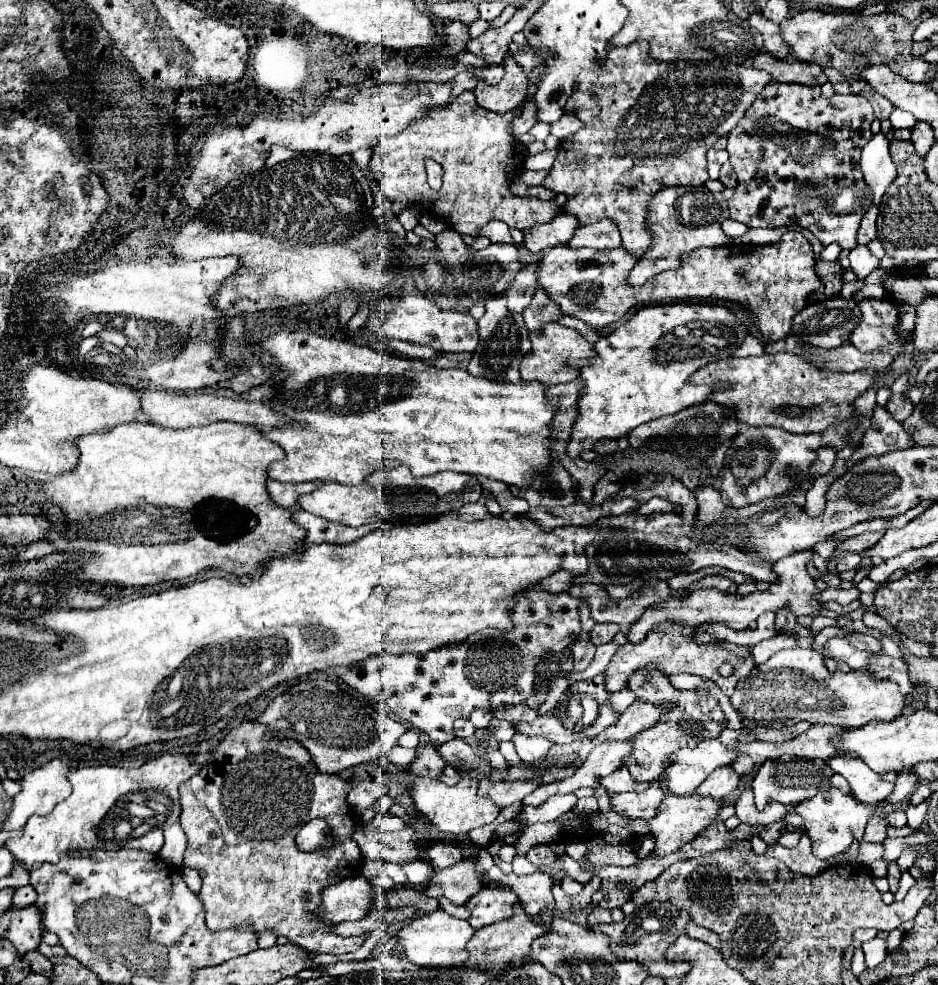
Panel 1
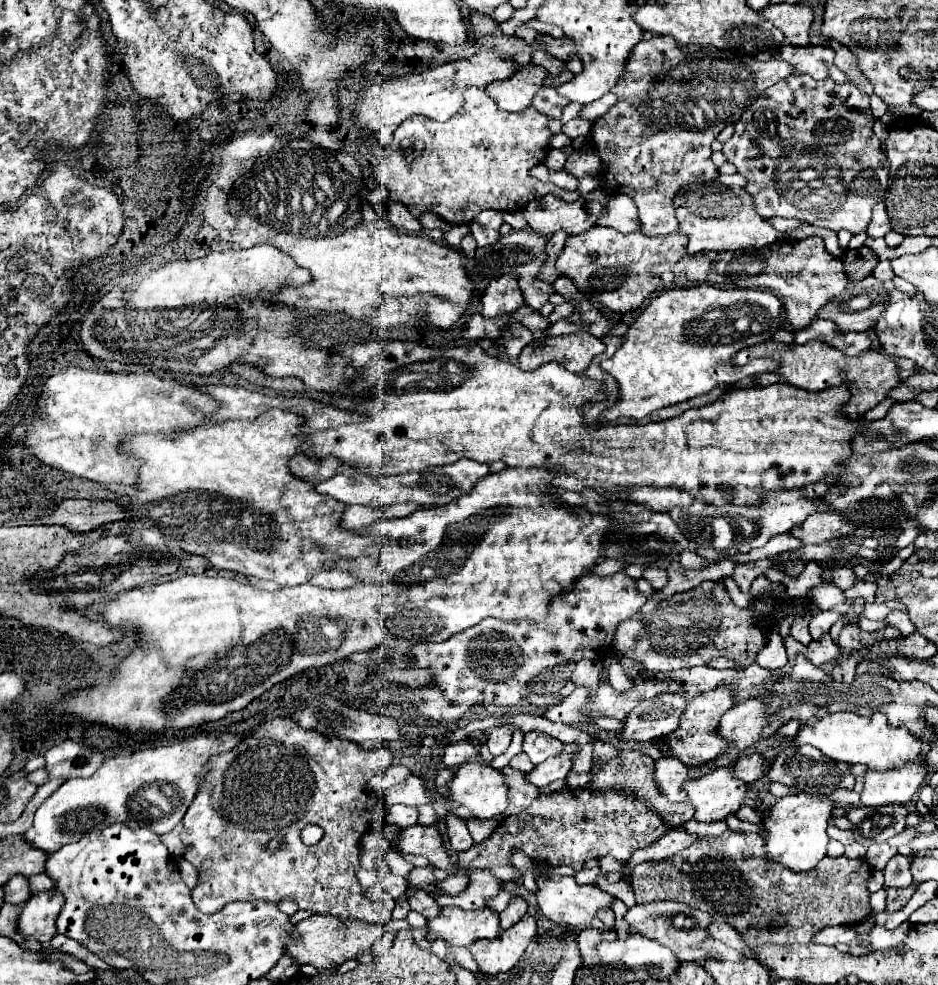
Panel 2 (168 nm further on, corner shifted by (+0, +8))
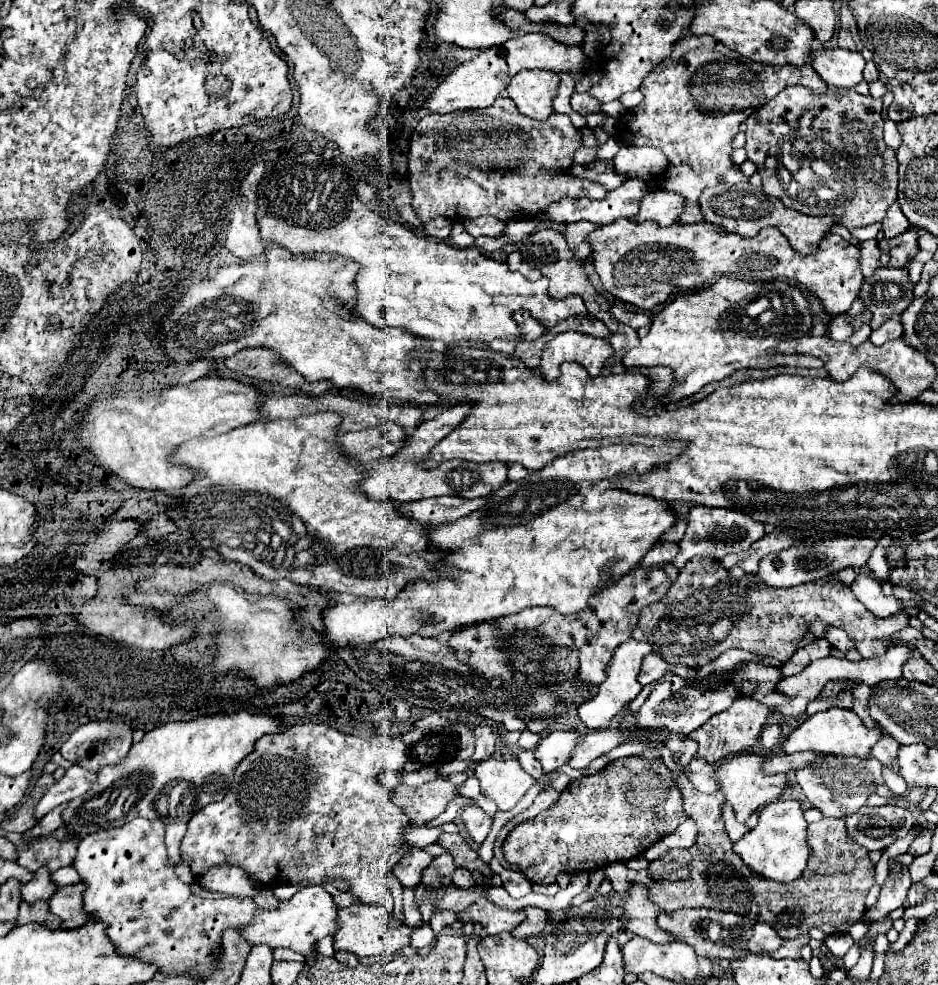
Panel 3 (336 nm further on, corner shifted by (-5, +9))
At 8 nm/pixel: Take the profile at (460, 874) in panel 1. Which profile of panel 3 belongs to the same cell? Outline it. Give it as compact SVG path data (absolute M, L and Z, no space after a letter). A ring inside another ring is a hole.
M629 756L609 762L605 770L593 776L573 780L549 810L543 810L539 816L515 826L503 842L503 856L509 864L517 866L517 870L527 876L529 882L551 884L559 872L591 872L593 868L609 862L637 858L685 820L687 814L681 806L681 792L667 774L665 764Z

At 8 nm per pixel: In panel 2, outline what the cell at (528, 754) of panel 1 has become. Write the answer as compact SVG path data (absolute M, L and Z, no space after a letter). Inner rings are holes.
M532 731L524 735L524 753L530 757L532 763L542 763L552 755L560 755L562 751L564 743L542 731Z

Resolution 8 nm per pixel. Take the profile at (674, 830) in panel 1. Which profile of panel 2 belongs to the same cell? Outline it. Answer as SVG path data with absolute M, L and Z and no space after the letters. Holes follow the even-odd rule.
M722 765L714 771L686 783L684 791L696 805L696 821L720 821L734 815L746 799L748 785L734 777L734 765Z

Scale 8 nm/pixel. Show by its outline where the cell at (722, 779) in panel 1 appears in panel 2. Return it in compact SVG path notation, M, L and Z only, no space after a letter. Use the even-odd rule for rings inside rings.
M760 753L740 757L736 763L736 775L738 775L738 779L742 779L746 783L754 783L754 781L762 779L768 771L770 771L770 763Z

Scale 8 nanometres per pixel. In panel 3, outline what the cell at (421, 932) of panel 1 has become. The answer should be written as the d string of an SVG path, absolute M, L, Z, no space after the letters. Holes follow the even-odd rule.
M479 898L475 904L471 904L465 912L459 914L461 922L471 922L471 924L479 924L483 926L485 934L499 934L503 930L511 932L521 920L525 918L523 910L503 910L493 906L491 902L487 902L485 898Z

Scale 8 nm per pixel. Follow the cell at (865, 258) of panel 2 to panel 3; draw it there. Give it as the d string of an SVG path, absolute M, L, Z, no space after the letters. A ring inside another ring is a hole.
M915 228L895 236L895 238L883 238L879 242L879 250L883 254L889 254L891 260L889 260L889 268L901 268L911 256L915 256L915 252L919 250L917 248L917 238L919 238L919 232Z

